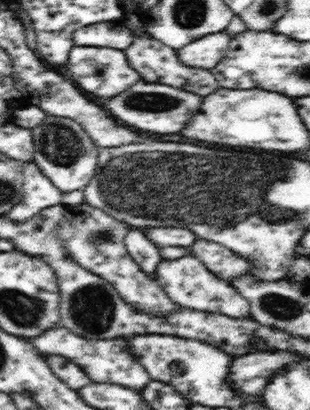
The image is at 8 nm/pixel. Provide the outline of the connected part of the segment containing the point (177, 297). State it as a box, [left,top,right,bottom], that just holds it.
[153,256,252,319]

